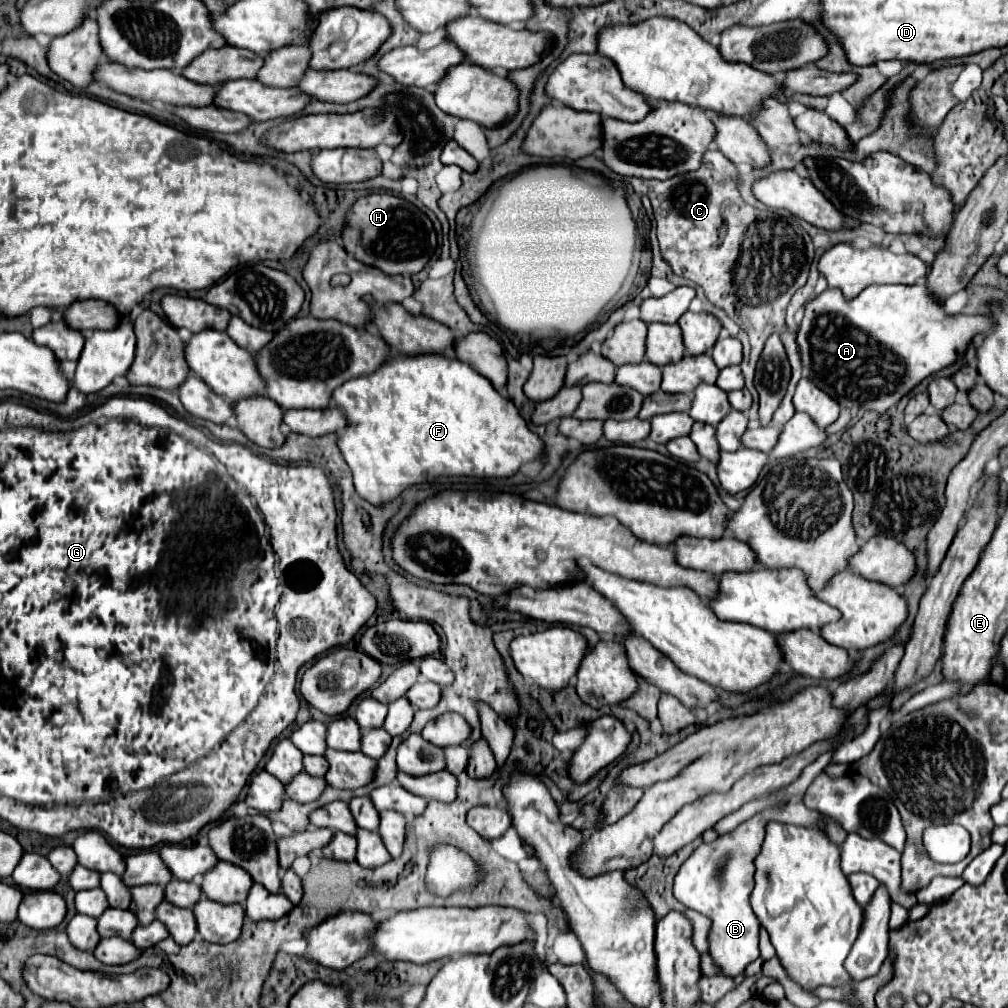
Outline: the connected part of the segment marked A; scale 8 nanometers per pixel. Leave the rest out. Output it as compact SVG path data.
M925 283L871 285L853 301L847 301L837 289L827 289L809 301L805 305L797 343L803 357L803 375L831 395L841 407L863 407L867 411L885 413L923 379L957 363L967 353L971 341L989 327L991 317L985 315L947 315L941 301L925 287Z

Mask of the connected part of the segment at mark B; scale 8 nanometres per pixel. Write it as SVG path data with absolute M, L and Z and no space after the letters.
M789 801L779 807L765 809L763 813L757 813L755 817L743 821L737 829L731 833L719 835L713 843L699 845L693 855L681 865L677 877L675 877L675 897L685 907L707 915L713 921L709 945L711 945L711 957L717 961L717 965L723 969L727 977L737 977L745 971L749 963L753 963L759 957L759 919L755 917L751 909L751 891L755 887L753 875L755 875L755 857L761 851L763 839L765 839L765 827L767 823L791 823L791 825L823 825L831 839L841 845L845 839L845 831L835 825L829 817L821 815L819 811L807 809L803 801Z

